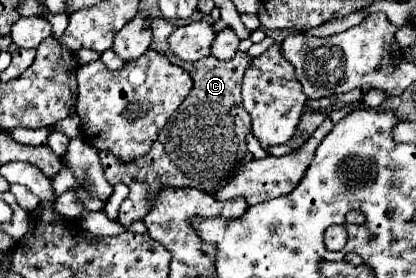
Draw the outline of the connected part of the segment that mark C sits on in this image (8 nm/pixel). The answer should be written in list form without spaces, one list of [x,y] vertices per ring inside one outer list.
[[[161,16],[151,18],[153,26],[153,44],[151,50],[167,54],[169,60],[185,68],[195,86],[185,102],[171,114],[165,128],[159,130],[159,138],[145,156],[139,156],[131,162],[121,162],[109,150],[99,152],[105,178],[109,184],[123,182],[129,186],[129,196],[119,208],[119,222],[129,226],[133,220],[143,220],[149,212],[151,194],[161,188],[199,188],[207,194],[215,194],[239,168],[243,168],[249,150],[245,136],[251,132],[251,118],[241,106],[241,78],[251,64],[251,58],[245,52],[237,52],[231,60],[217,60],[215,56],[203,58],[199,62],[183,62],[169,48],[169,36],[179,26],[179,22],[165,20]]]

